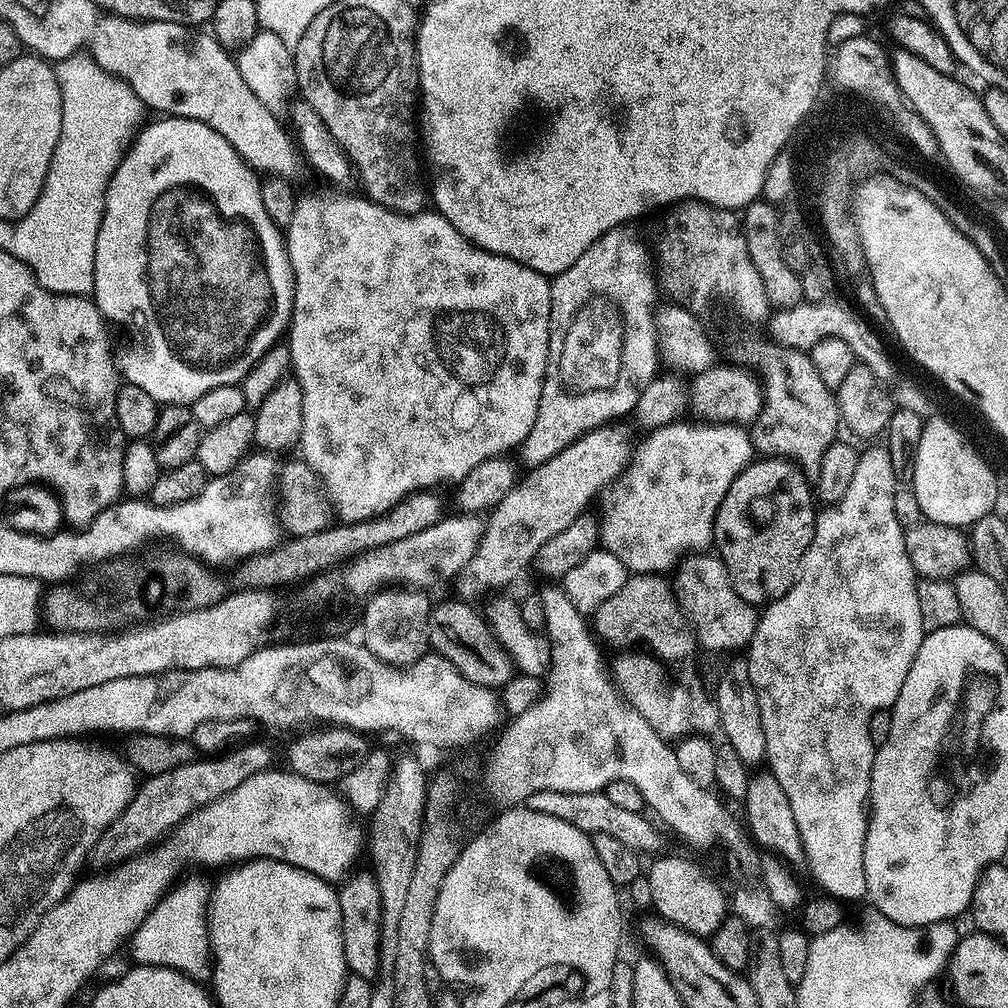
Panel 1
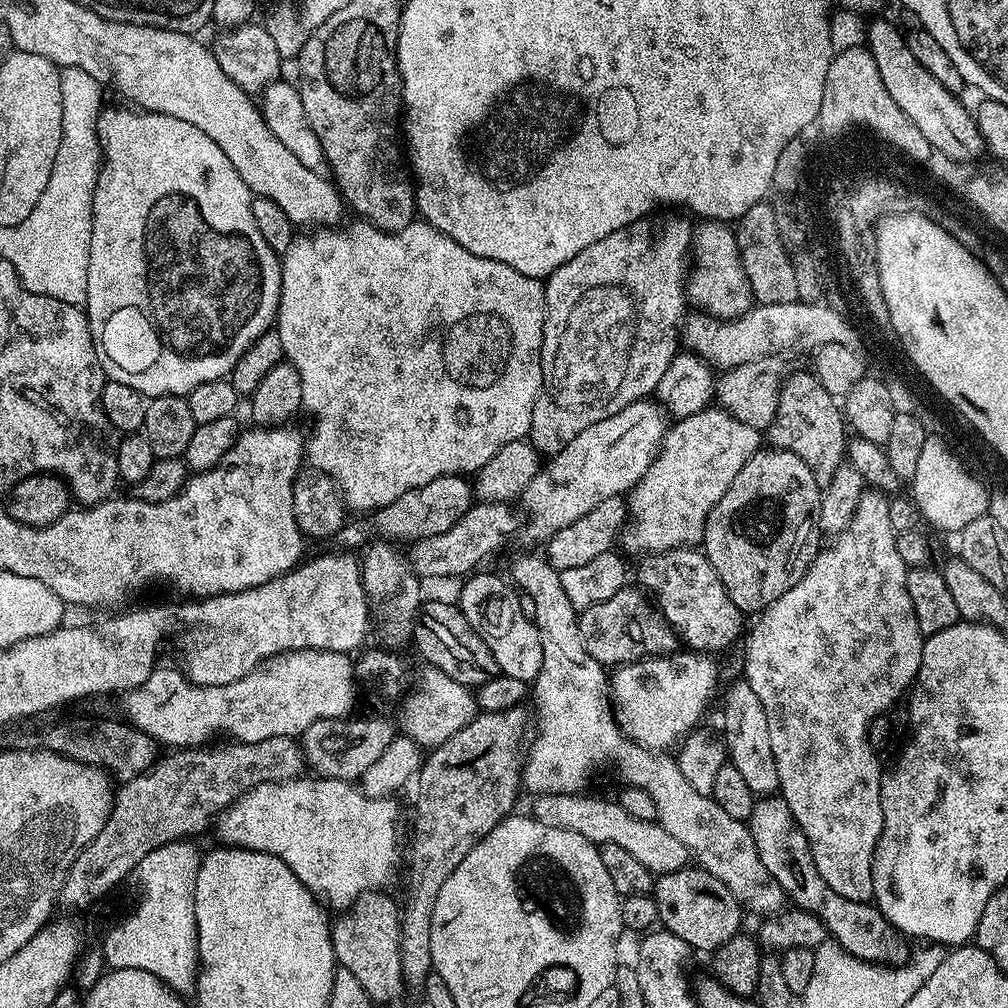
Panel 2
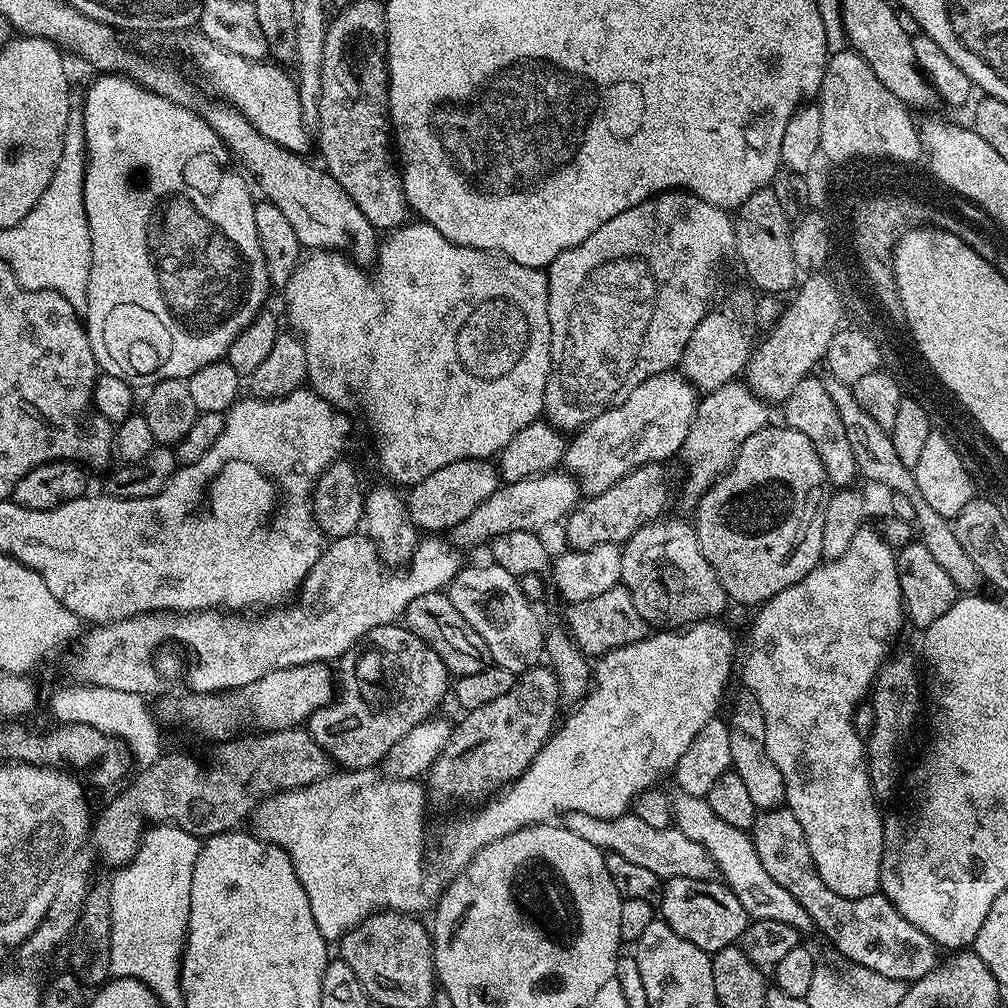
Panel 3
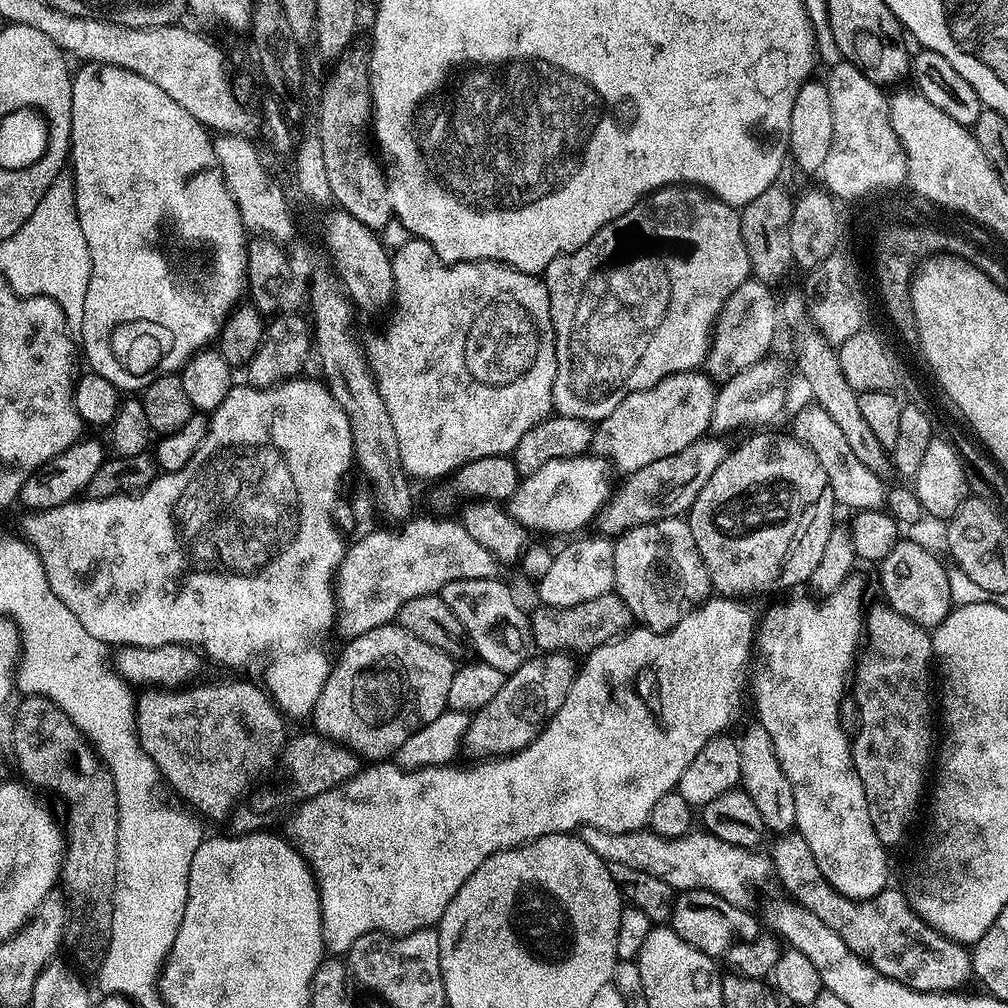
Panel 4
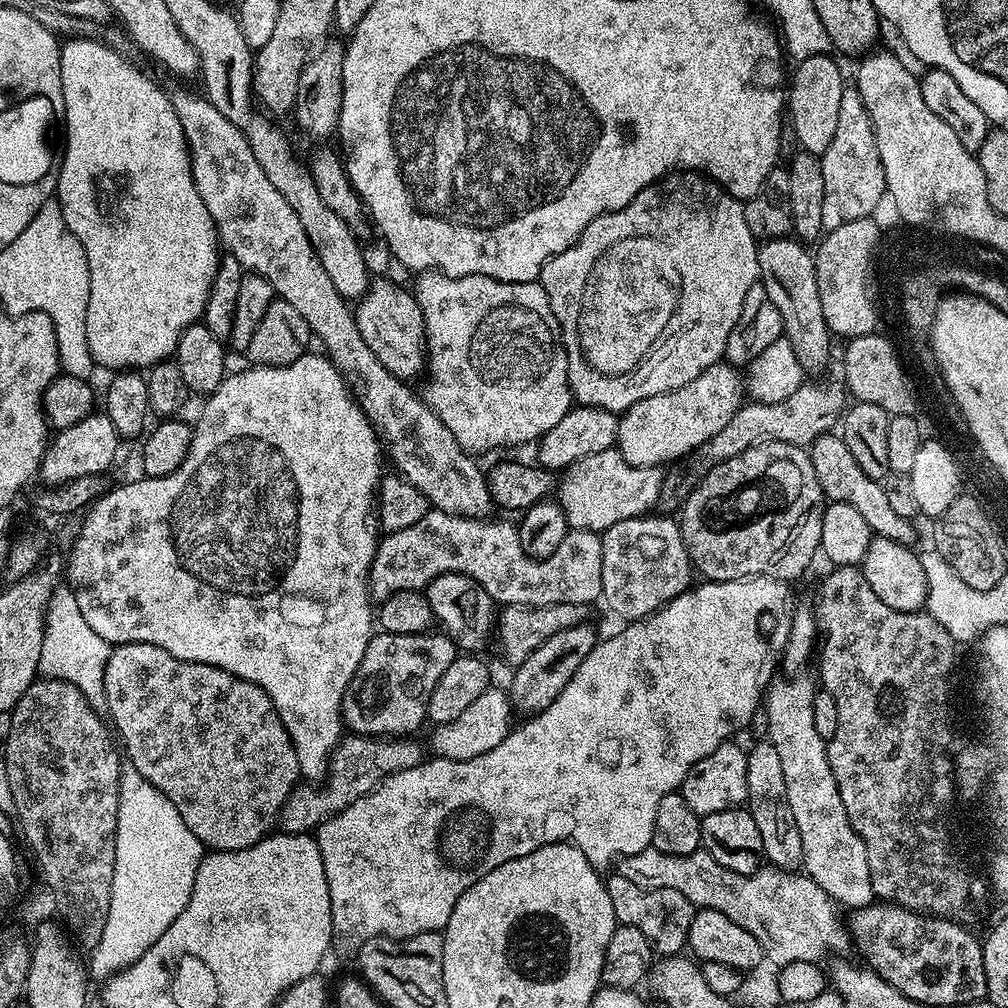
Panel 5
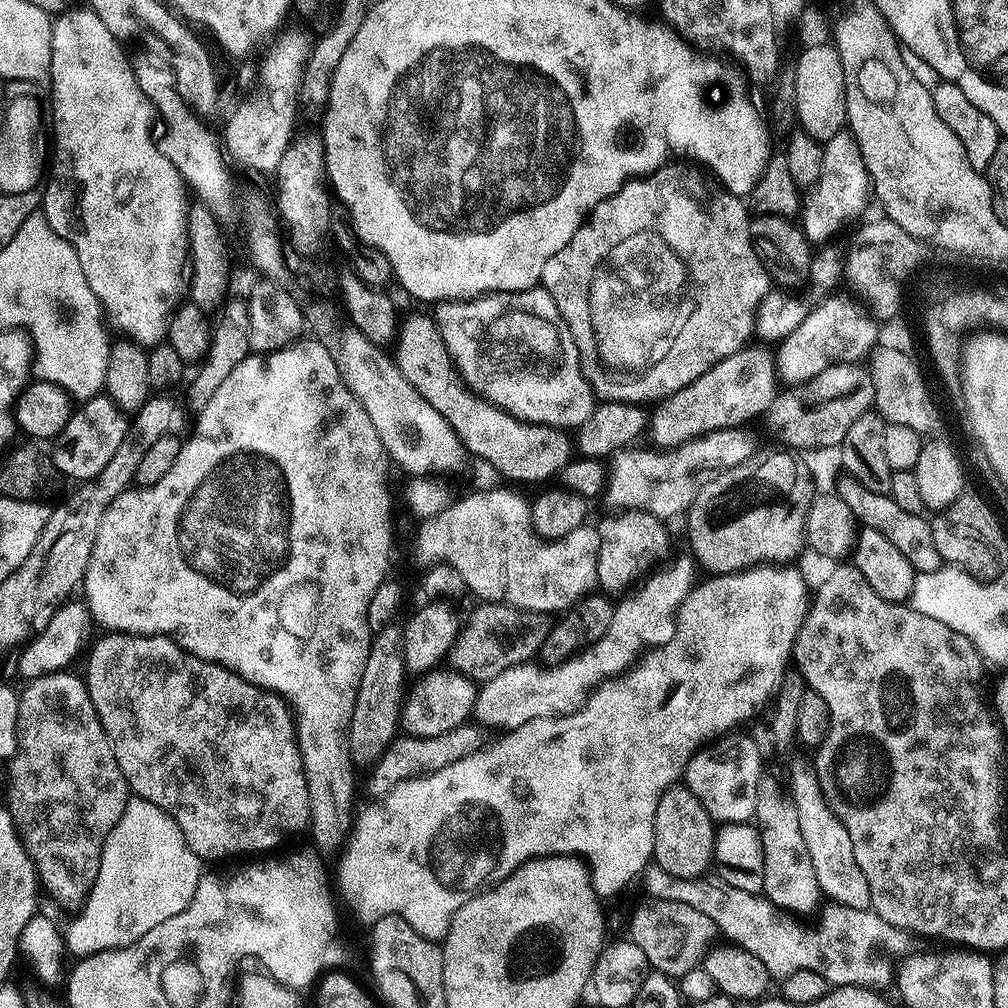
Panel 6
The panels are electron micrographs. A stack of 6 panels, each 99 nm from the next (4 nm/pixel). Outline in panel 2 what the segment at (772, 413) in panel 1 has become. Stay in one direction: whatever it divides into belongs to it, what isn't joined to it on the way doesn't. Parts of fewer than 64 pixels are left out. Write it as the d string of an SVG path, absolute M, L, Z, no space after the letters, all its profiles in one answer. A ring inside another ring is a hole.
M705 219L701 228L695 229L690 249L690 271L686 276L686 300L693 309L715 316L717 320L736 320L746 315L753 307L752 287L746 278L742 258L738 250L736 233L727 223ZM811 371L796 372L780 385L780 405L774 422L766 430L766 440L772 443L769 445L773 449L798 454L823 486L832 481L832 476L845 459L844 428L846 432L846 420L837 397L831 396Z

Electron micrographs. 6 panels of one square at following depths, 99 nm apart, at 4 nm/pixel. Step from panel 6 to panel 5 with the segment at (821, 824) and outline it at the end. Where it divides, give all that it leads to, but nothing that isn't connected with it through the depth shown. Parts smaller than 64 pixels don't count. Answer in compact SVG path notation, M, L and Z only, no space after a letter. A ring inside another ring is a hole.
M779 678L766 688L766 708L768 704L768 736L767 739L778 750L778 758L782 762L782 774L786 777L786 798L790 802L790 814L794 814L794 822L798 822L798 834L802 834L803 871L826 890L826 894L837 905L845 909L864 908L873 903L870 886L870 862L866 858L866 846L862 838L850 826L850 818L846 818L846 806L842 804L842 794L838 794L838 786L834 782L834 774L828 761L828 746L825 737L816 732L814 726L814 698L818 691L815 679Z

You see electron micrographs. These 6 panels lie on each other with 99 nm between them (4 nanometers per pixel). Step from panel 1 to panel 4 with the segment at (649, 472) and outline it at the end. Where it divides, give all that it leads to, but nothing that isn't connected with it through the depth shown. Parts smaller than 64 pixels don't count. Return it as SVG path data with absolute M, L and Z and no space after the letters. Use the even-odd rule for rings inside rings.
M772 359L754 362L754 366L746 366L746 370L734 374L734 378L719 385L712 415L713 433L725 434L731 428L740 428L743 424L766 426L783 410L784 403L788 400L788 372L782 361Z

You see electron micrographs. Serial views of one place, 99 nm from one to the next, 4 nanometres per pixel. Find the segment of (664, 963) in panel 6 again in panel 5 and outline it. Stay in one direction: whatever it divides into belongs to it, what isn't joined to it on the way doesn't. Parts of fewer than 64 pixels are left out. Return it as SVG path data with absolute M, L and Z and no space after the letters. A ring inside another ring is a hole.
M618 870L613 871L607 877L610 903L614 905L616 924L634 926L642 930L646 938L652 943L653 953L661 957L675 956L685 951L688 935L690 934L690 922L694 922L698 911L695 904L686 898L686 894L678 894L673 888L643 888L634 886L630 878L626 878Z

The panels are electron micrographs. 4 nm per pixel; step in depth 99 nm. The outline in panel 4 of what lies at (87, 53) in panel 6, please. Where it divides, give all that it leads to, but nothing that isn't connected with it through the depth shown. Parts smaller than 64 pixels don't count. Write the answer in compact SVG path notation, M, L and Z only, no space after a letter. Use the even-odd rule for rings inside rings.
M113 64L79 65L72 77L72 147L70 149L70 175L76 186L76 209L82 234L86 234L86 246L90 250L92 269L90 286L86 290L86 306L82 306L82 322L78 325L78 340L84 343L84 356L88 359L87 367L97 372L106 382L128 394L136 394L156 376L179 373L190 357L201 348L211 345L219 337L223 320L228 312L246 292L246 230L240 221L236 204L224 185L224 180L216 168L216 156L213 154L209 129L198 122L187 110L182 110L170 94L158 90L154 82L146 82L142 74L122 70Z

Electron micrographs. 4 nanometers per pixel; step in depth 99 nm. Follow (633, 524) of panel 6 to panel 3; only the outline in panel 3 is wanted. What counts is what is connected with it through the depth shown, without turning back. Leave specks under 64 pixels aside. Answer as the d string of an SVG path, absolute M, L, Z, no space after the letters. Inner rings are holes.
M661 518L654 524L647 524L636 531L628 543L622 548L622 574L620 583L626 590L630 590L632 605L638 610L642 619L653 625L665 620L665 625L687 626L698 620L719 617L724 607L729 607L730 601L718 574L706 562L702 550L698 546L693 525L683 524L680 520Z

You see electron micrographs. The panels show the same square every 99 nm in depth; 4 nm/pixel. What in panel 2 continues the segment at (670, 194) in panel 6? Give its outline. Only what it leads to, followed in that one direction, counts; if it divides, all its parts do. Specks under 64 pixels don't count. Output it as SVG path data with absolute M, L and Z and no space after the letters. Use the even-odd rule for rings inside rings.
M653 214L643 220L634 222L622 230L614 230L614 234L606 234L592 246L586 246L582 254L570 258L558 270L554 270L547 277L544 285L544 345L540 351L540 365L544 381L540 387L540 396L534 402L534 414L532 415L532 430L530 443L541 457L551 458L561 452L586 426L594 426L594 422L602 422L602 418L610 418L610 414L618 414L626 406L630 406L636 400L651 397L656 391L658 382L662 382L662 374L672 365L672 359L678 355L678 333L682 328L686 311L686 257L689 255L692 238L694 235L693 225L688 225L680 216L660 216Z

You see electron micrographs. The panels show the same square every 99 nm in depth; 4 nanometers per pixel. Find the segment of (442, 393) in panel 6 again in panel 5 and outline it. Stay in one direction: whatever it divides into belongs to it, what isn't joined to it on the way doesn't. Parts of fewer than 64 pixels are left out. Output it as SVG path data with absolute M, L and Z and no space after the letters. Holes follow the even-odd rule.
M373 279L371 289L355 305L354 315L358 334L362 334L362 342L366 342L366 346L370 346L374 358L378 358L378 362L382 362L382 366L386 366L386 370L390 370L390 374L394 374L399 380L412 382L419 372L421 375L425 371L424 311L420 309L420 303L416 301L415 295L409 289L407 292L406 289L399 288L398 285L391 284L388 280Z

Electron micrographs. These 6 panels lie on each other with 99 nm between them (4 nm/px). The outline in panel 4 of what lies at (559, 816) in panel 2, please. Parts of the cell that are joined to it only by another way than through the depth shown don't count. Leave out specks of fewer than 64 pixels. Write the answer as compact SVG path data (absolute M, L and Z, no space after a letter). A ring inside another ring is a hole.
M584 828L582 838L607 865L622 862L622 866L634 866L634 870L662 878L673 890L680 892L695 888L710 890L718 894L718 898L726 898L726 902L743 909L752 906L748 904L756 900L756 887L774 872L771 859L765 853L763 856L763 851L730 846L703 830L693 830L682 838L667 840L650 830L602 832L597 828Z

